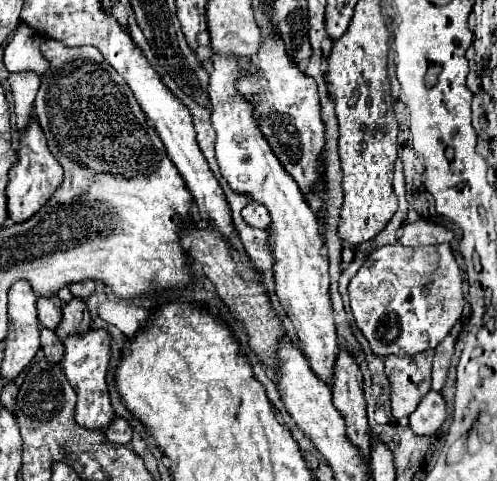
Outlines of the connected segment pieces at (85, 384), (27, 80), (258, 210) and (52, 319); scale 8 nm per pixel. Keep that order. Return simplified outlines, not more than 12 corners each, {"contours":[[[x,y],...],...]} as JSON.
{"contours":[[[107,331],[65,339],[61,369],[77,393],[75,421],[107,429],[111,339]],[[37,73],[9,77],[17,129],[33,119],[33,101],[41,85]],[[255,201],[241,215],[247,225],[265,229],[269,223],[267,207]],[[59,297],[37,299],[39,321],[55,331],[61,323]]]}

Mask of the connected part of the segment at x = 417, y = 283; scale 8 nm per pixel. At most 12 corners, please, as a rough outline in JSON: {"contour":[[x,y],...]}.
{"contour":[[445,243],[375,249],[351,279],[373,355],[437,347],[441,391],[463,313]]}

